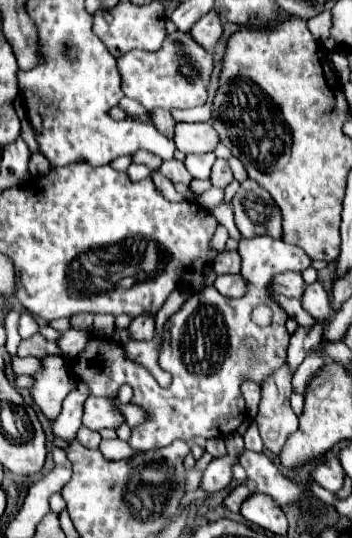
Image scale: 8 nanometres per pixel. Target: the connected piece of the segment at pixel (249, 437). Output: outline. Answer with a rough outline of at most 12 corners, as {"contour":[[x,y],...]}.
{"contour":[[251,423],[245,433],[245,447],[249,451],[263,451],[257,425]]}

